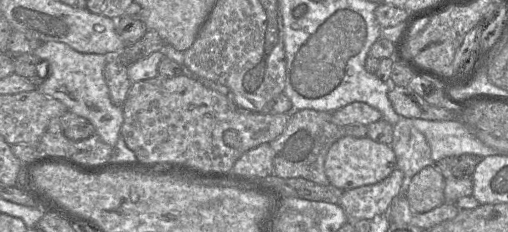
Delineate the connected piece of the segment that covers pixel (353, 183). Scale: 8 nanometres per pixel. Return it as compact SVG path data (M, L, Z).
M367 136L341 137L329 148L324 162L325 173L330 184L344 191L378 183L396 168L397 160L391 146L377 143Z

